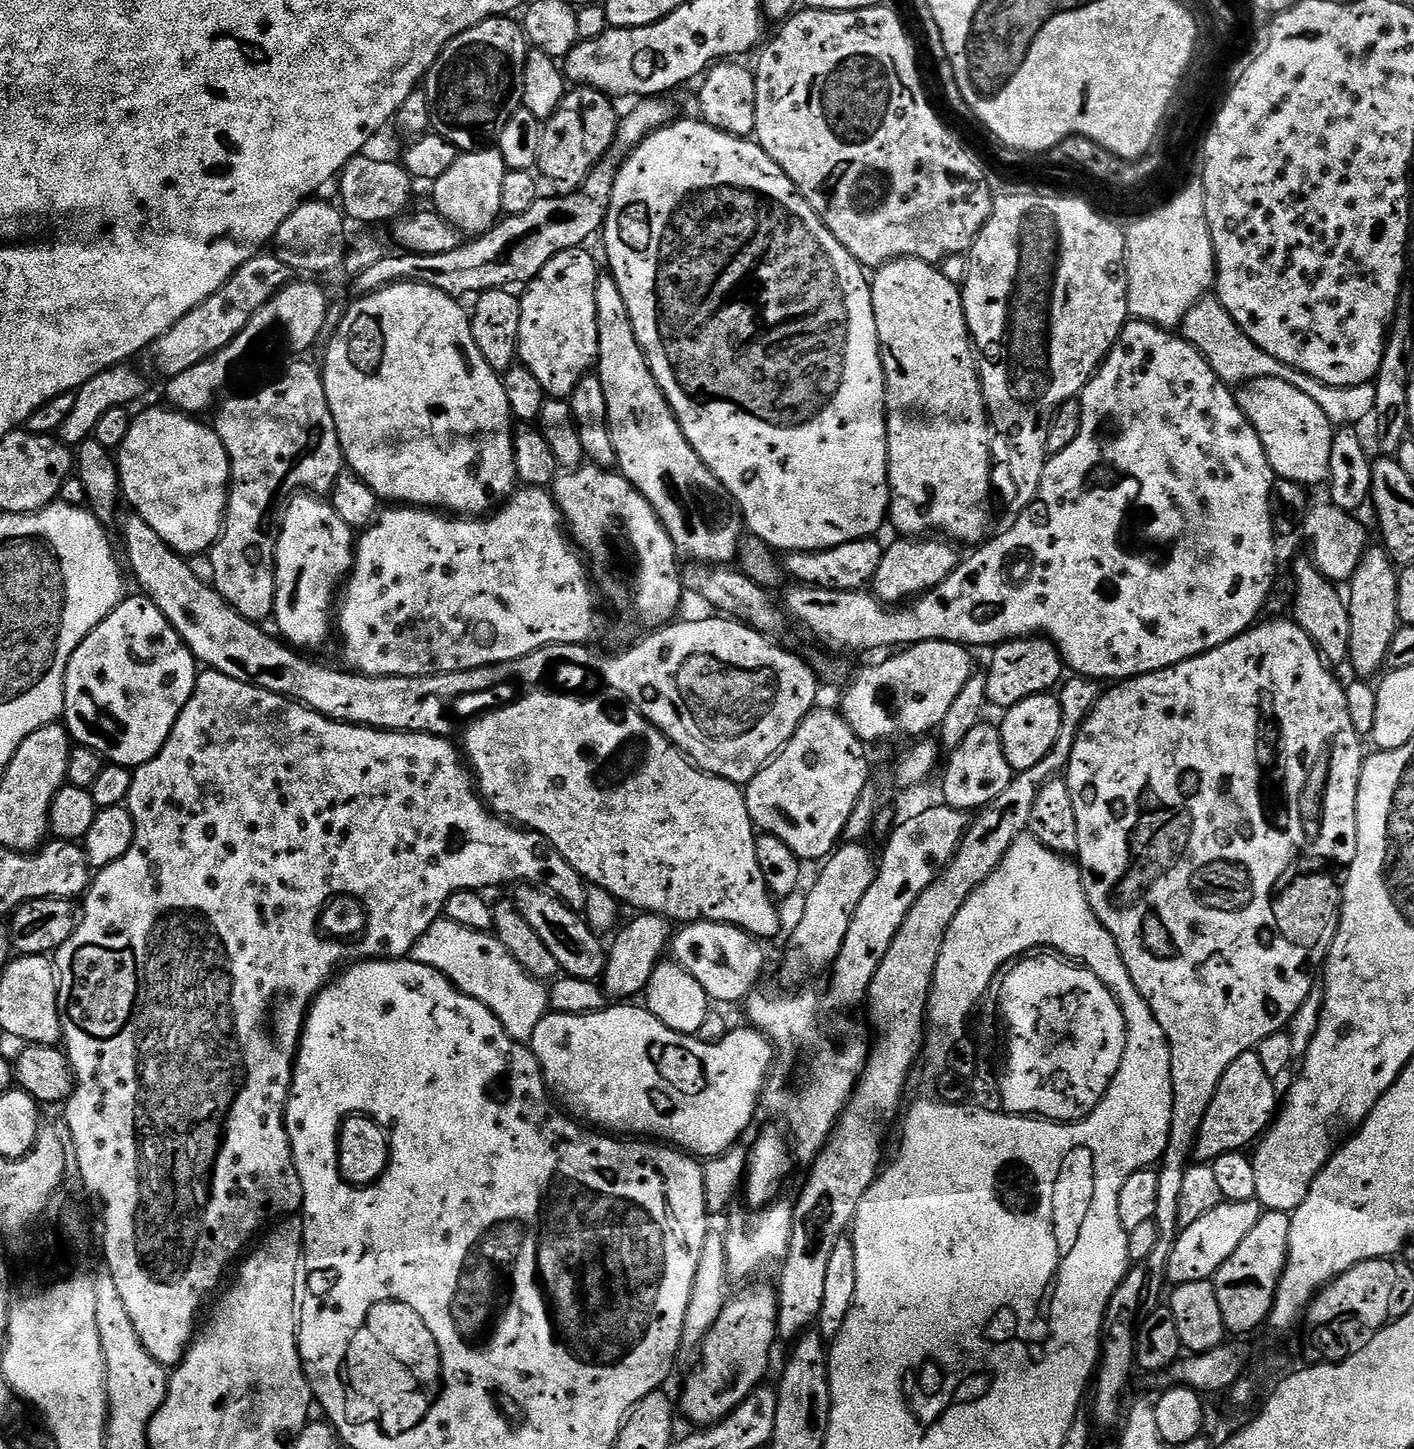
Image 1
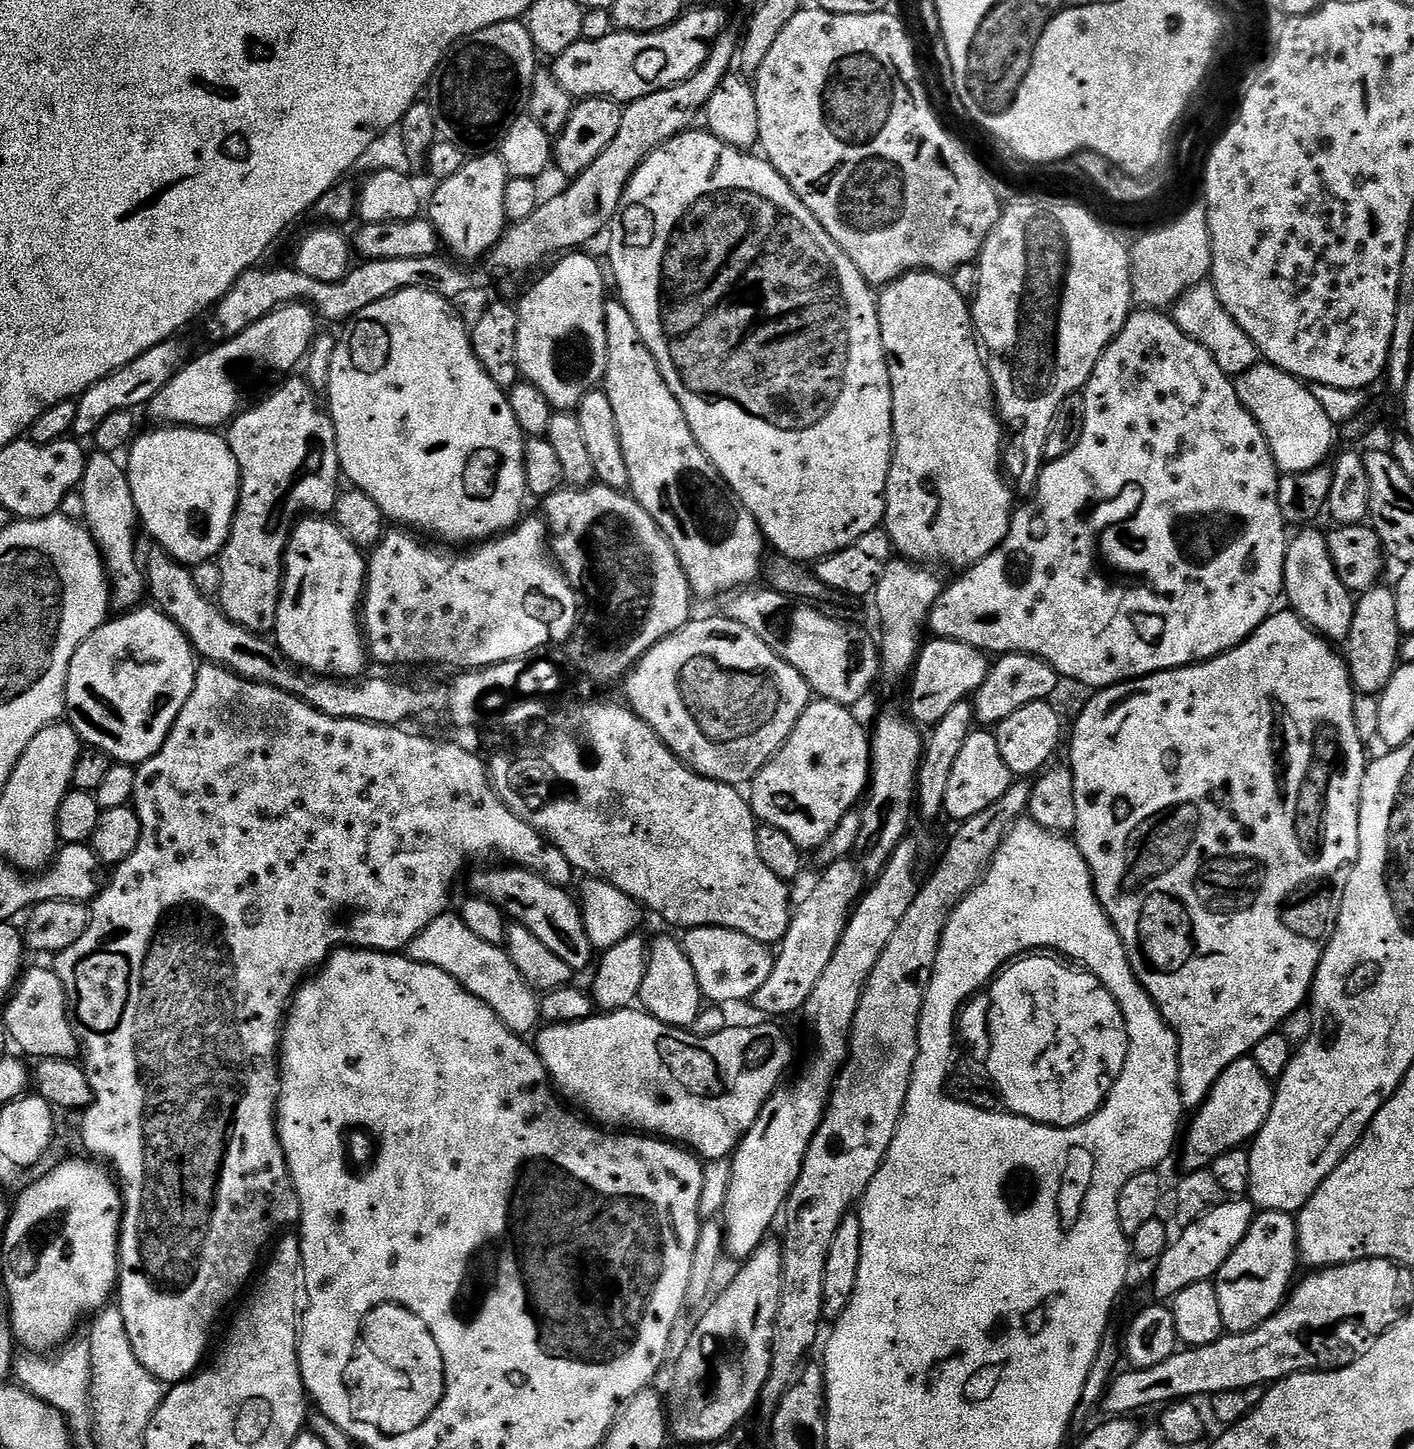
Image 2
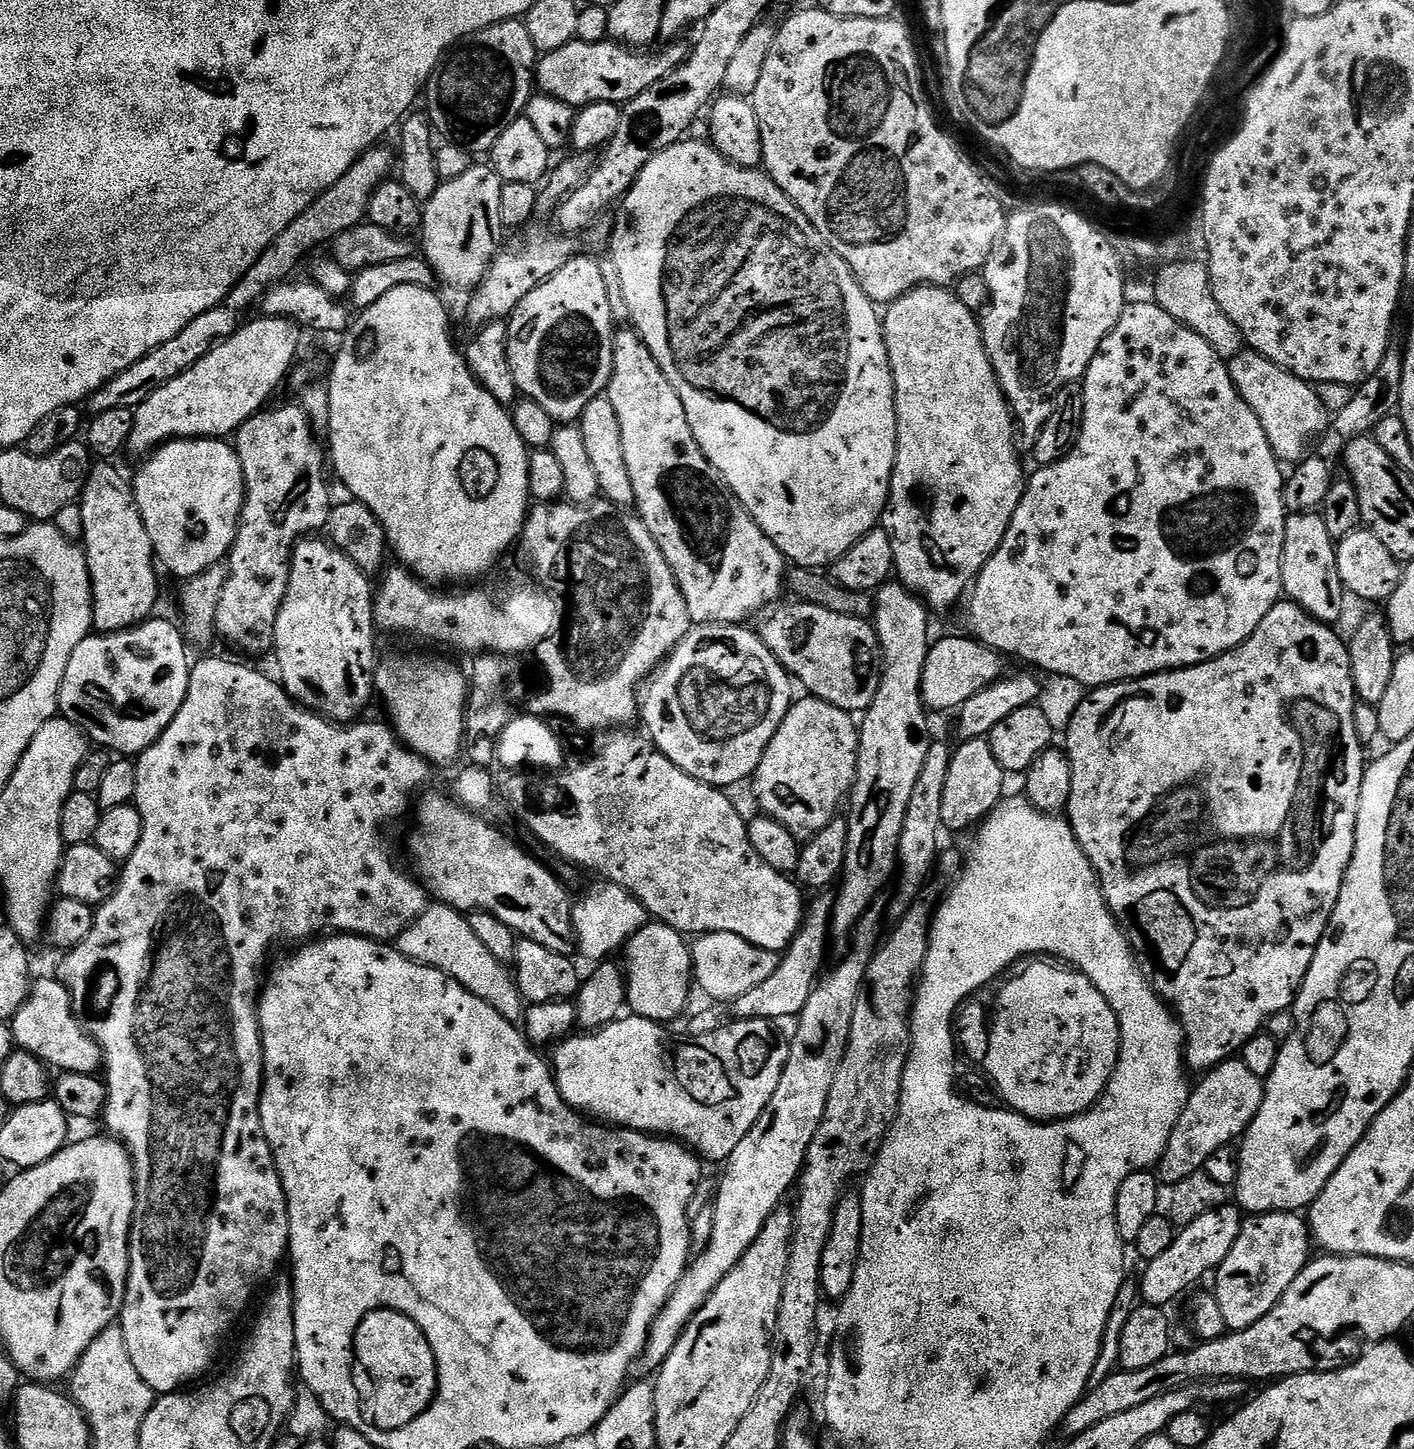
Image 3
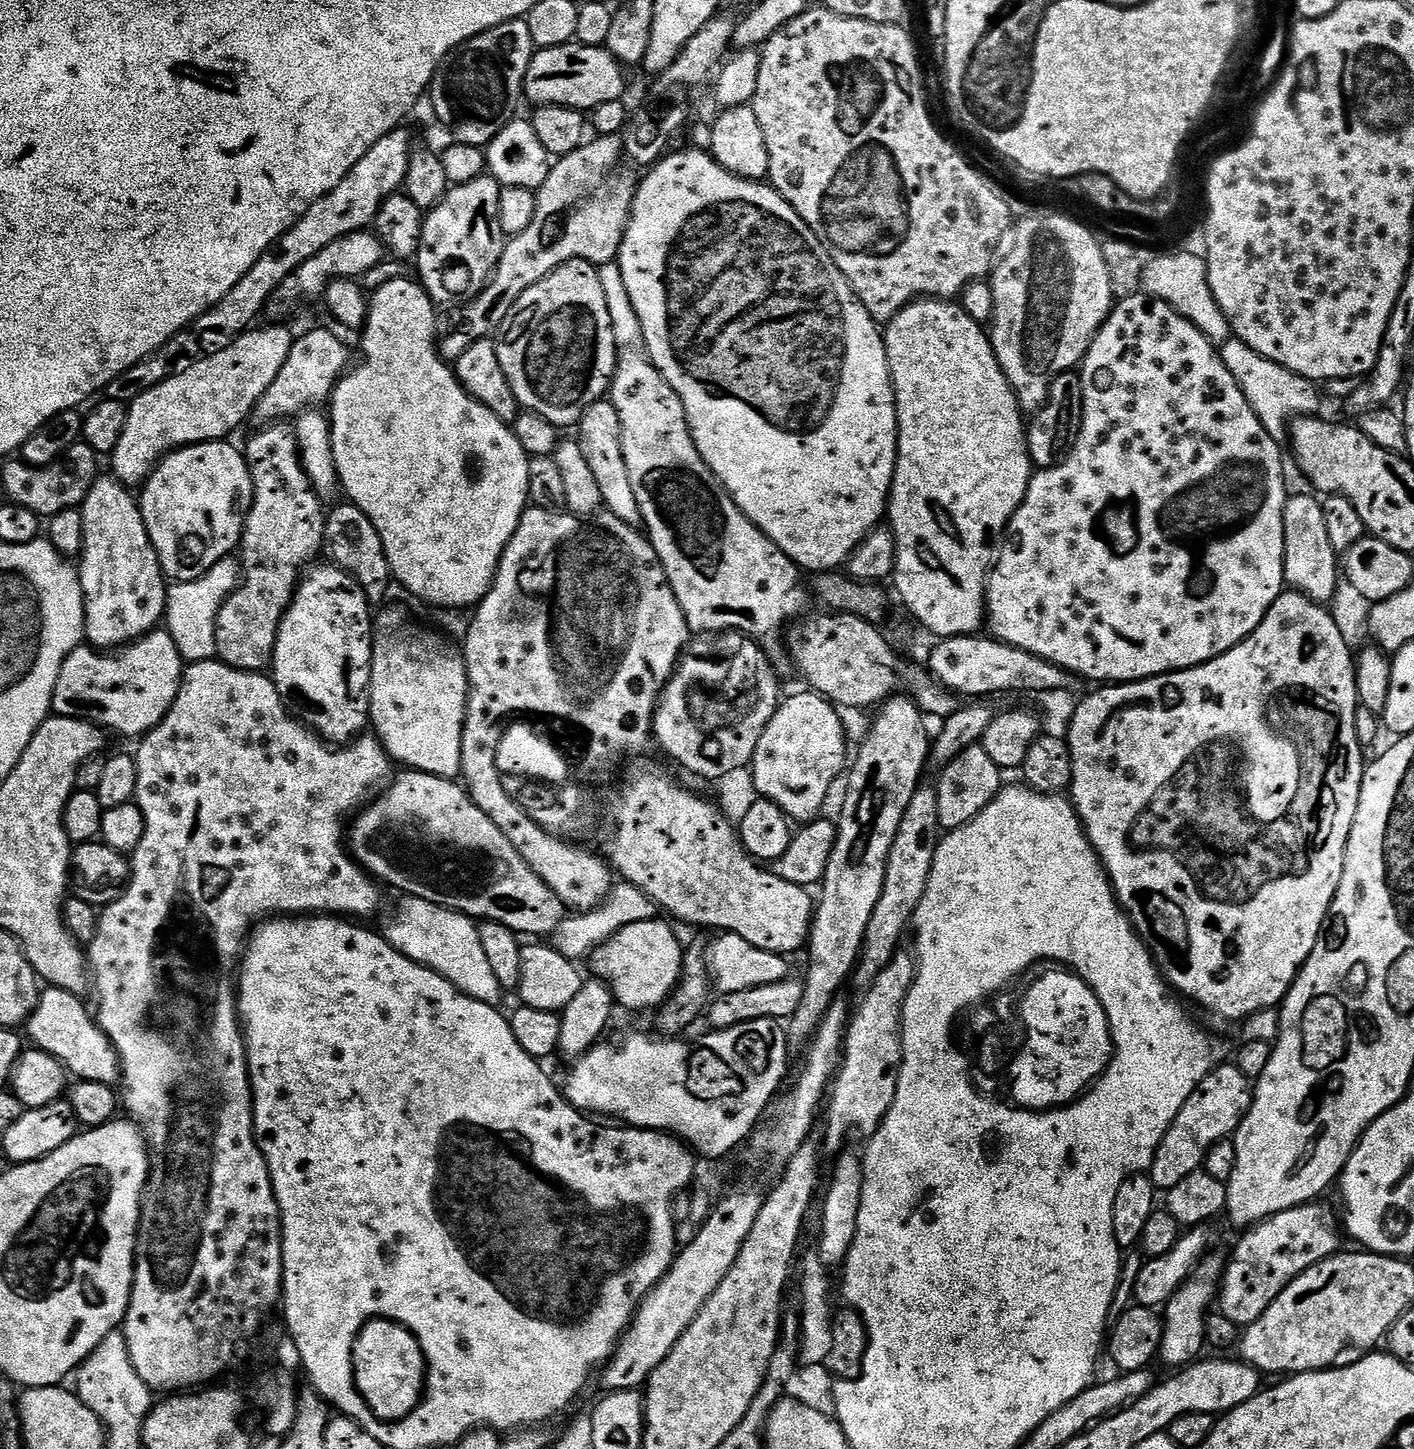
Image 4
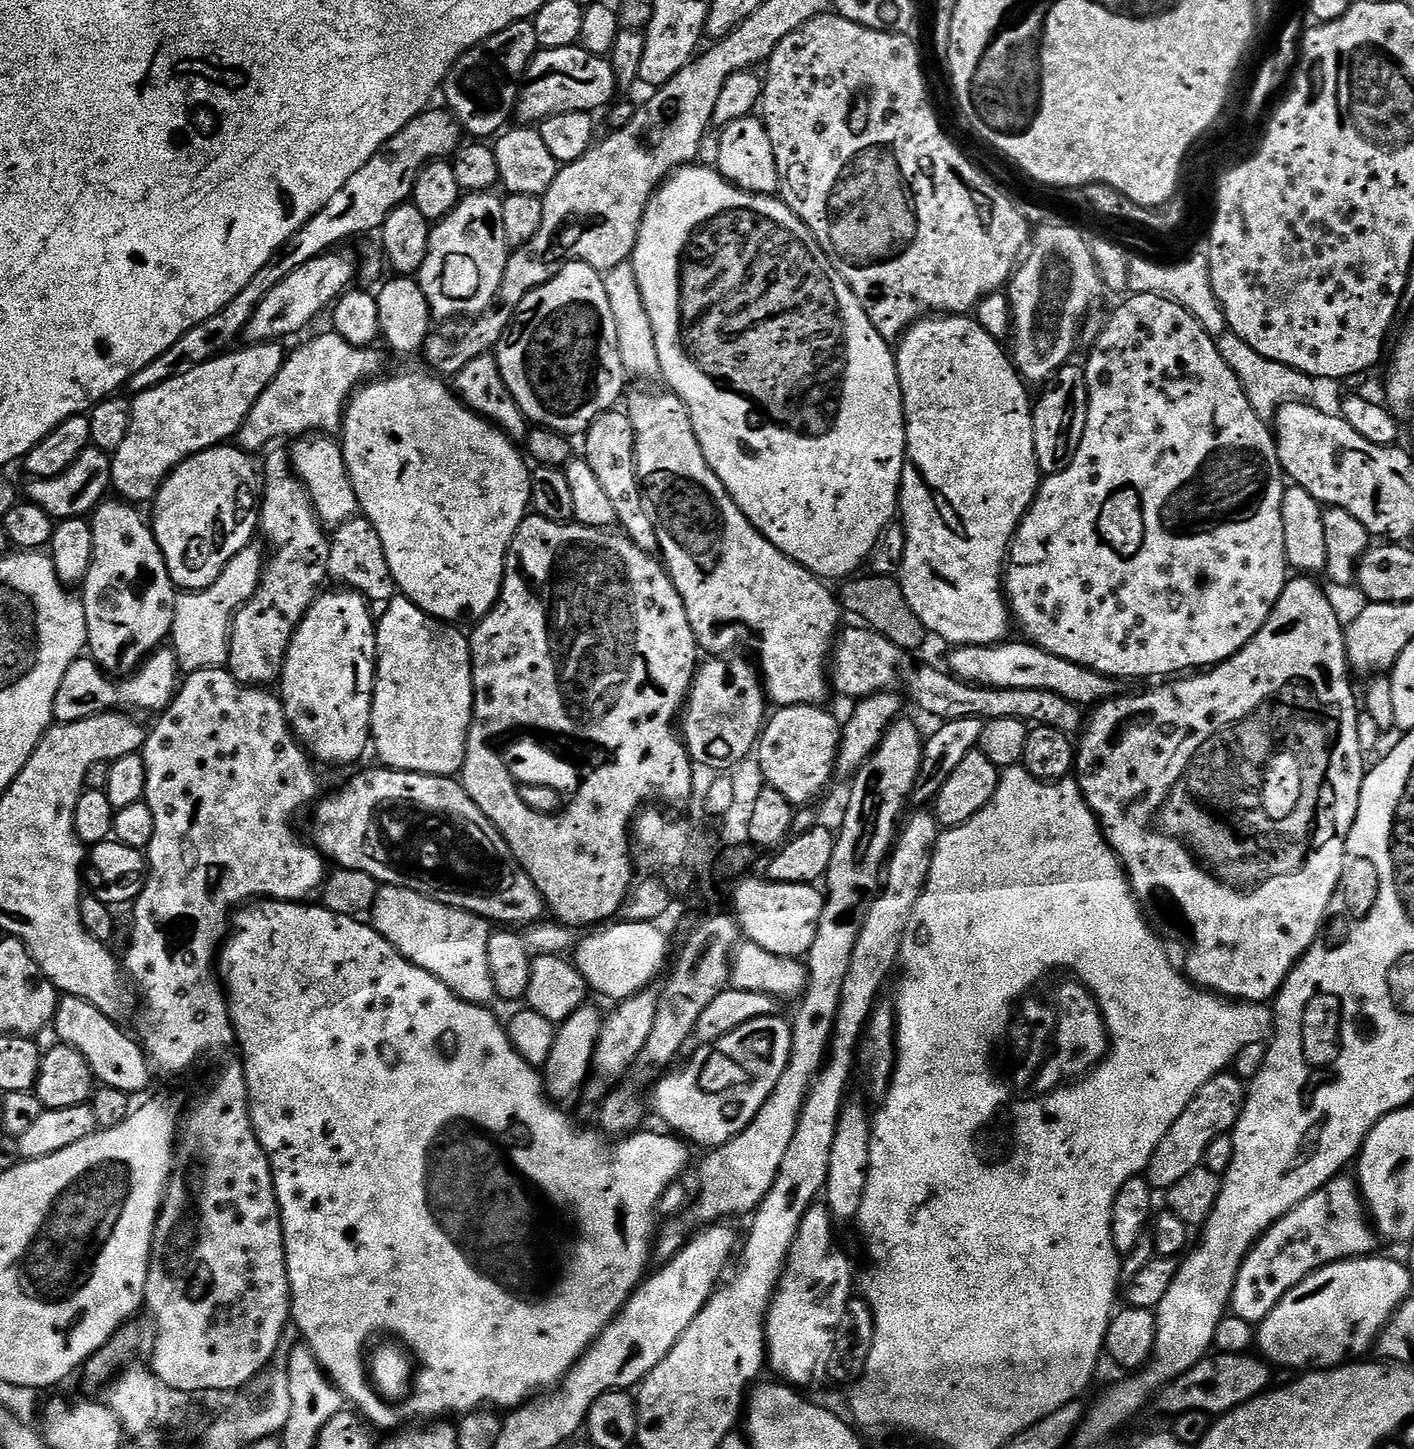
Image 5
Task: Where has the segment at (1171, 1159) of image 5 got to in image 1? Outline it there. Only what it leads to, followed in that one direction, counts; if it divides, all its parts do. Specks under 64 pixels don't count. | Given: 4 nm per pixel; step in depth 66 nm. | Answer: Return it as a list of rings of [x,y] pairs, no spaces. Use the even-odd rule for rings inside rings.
[[[1255,1050],[1234,1058],[1218,1082],[1218,1090],[1206,1110],[1206,1118],[1202,1118],[1194,1149],[1195,1159],[1211,1162],[1222,1154],[1247,1149],[1247,1144],[1255,1145],[1268,1131],[1278,1111],[1276,1084],[1277,1081],[1266,1074],[1262,1058],[1258,1058]]]

